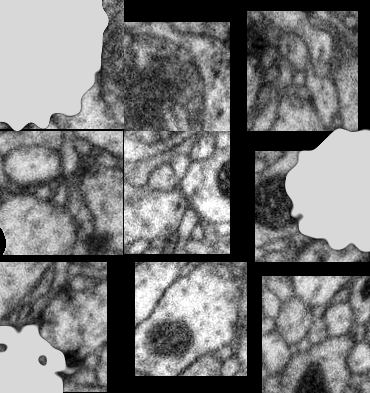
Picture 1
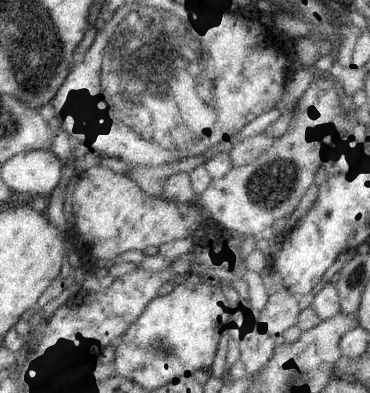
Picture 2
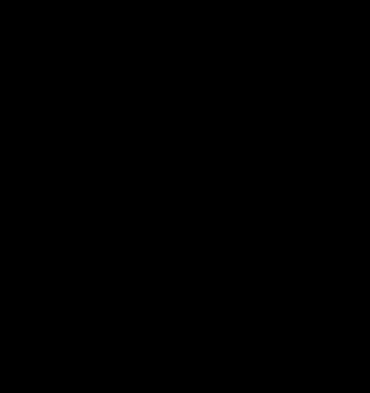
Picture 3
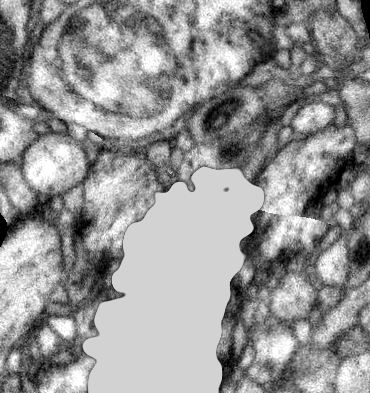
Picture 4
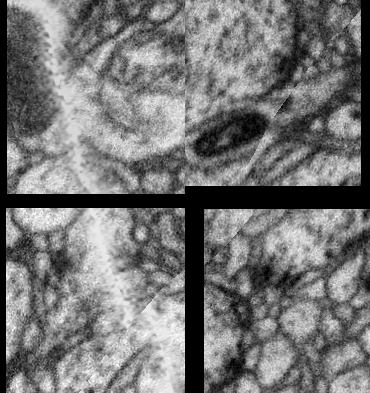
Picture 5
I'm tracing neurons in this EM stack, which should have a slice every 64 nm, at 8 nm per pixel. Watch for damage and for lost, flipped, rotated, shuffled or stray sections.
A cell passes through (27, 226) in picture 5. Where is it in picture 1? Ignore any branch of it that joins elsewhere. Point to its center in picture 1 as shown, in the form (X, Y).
(28, 165)

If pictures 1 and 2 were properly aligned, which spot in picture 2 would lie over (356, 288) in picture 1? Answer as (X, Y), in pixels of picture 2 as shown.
(339, 277)

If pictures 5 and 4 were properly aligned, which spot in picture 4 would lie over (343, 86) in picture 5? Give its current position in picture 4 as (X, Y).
(312, 86)

